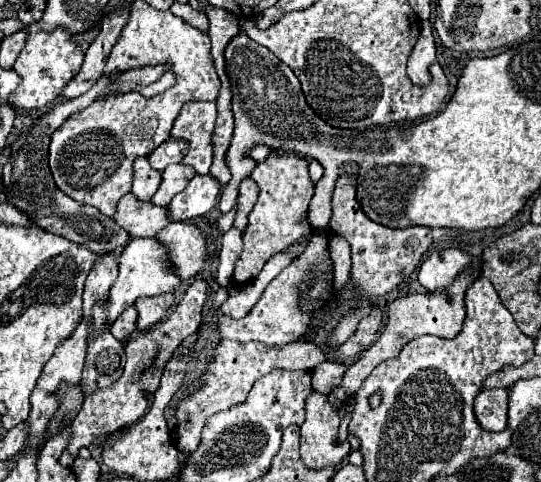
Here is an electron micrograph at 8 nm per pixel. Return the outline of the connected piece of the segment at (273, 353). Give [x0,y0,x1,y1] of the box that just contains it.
[174,339,326,457]

